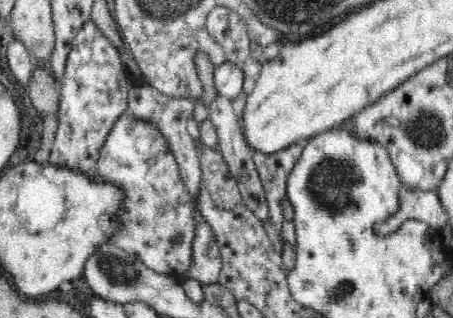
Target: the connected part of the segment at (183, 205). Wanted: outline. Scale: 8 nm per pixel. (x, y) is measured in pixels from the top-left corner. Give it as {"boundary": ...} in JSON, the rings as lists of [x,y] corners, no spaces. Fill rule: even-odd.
{"boundary":[[[125,113],[113,124],[106,141],[104,142],[99,159],[95,168],[97,178],[112,182],[112,184],[124,190],[124,199],[122,199],[122,211],[118,213],[118,222],[121,223],[121,229],[112,234],[109,246],[116,245],[126,251],[134,254],[146,267],[160,274],[171,276],[176,280],[185,282],[185,271],[192,263],[192,240],[196,237],[196,224],[193,220],[193,203],[188,190],[182,181],[179,167],[168,148],[166,138],[162,136],[160,130],[150,121],[143,121]]]}

